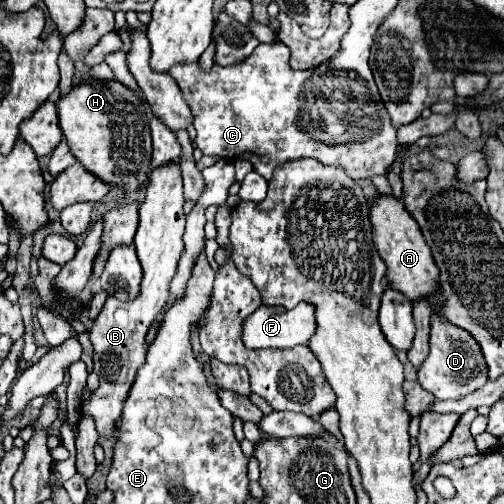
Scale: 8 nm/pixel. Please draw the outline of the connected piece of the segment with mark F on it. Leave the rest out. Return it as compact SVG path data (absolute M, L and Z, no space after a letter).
M298 304L292 310L282 306L260 306L242 324L242 342L246 348L292 348L298 344L308 344L312 332L316 330L316 318L312 316L310 304Z

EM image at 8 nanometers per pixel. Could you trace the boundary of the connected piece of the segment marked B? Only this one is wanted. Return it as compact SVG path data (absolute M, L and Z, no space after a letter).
M168 164L168 168L152 170L148 188L146 188L146 198L140 204L140 226L134 236L138 260L144 270L140 292L134 300L124 304L116 300L114 296L108 296L88 332L92 348L94 348L94 356L92 356L94 374L100 378L100 386L90 394L88 400L80 404L80 414L94 418L96 430L102 438L118 438L118 420L122 416L124 400L128 398L136 372L144 364L144 358L146 358L146 346L144 346L146 332L170 298L170 292L168 292L170 280L176 274L176 266L184 250L182 206L184 206L184 196L182 196L180 166Z

